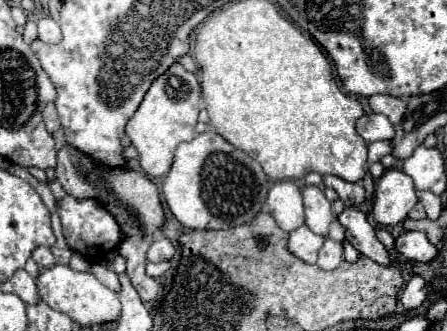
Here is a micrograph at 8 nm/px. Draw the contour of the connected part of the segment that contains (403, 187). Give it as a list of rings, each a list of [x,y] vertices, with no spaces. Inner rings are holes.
[[[387,170],[375,184],[373,218],[381,226],[397,226],[417,204],[413,180],[401,170]]]

